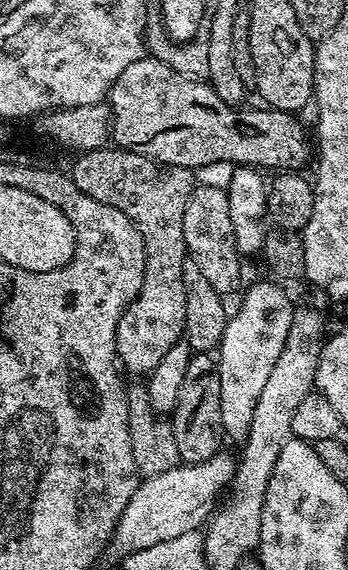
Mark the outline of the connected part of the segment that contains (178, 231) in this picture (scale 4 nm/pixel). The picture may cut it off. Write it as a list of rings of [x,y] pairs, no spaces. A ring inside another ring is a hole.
[[[119,147],[92,149],[75,158],[70,176],[86,195],[118,207],[138,227],[146,251],[144,286],[122,315],[116,332],[119,364],[132,373],[147,375],[185,336],[186,287],[184,263],[189,251],[184,242],[182,221],[194,192],[191,169],[157,164],[142,154],[125,152]]]

